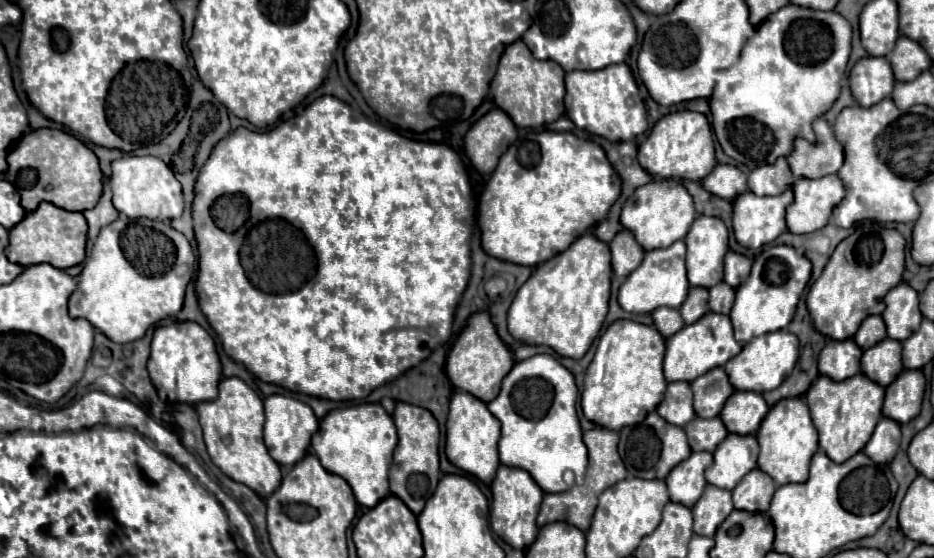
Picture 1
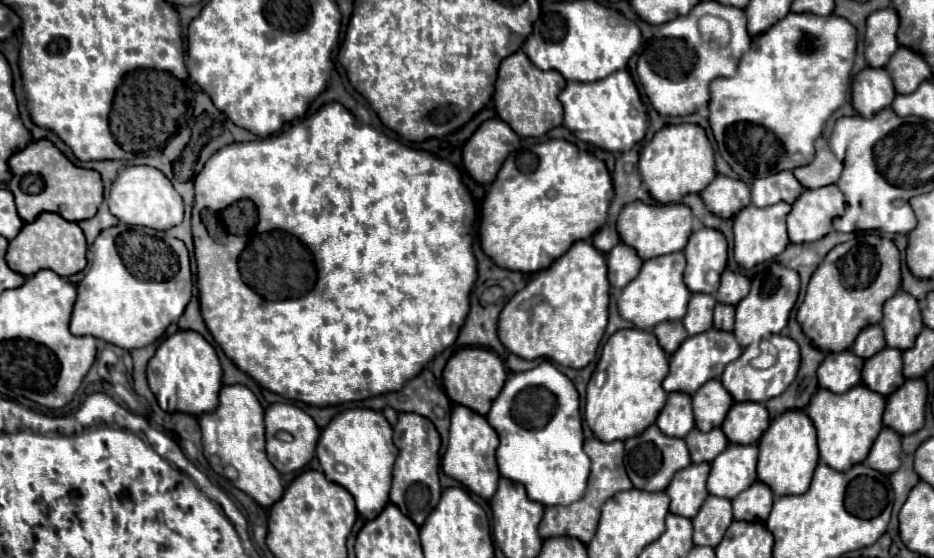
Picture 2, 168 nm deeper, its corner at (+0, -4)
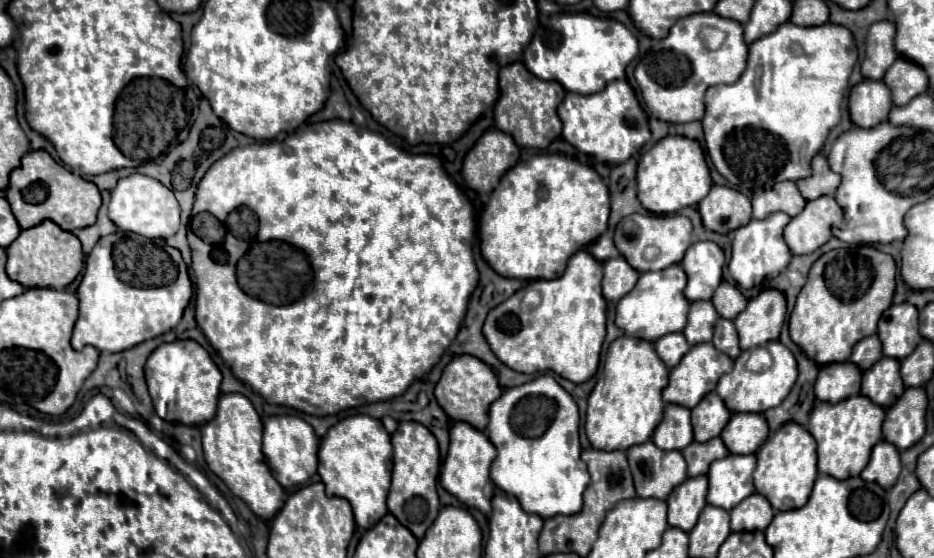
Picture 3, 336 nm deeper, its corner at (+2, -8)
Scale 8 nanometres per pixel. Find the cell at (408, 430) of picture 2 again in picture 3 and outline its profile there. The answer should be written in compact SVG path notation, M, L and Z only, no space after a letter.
M400 422L398 430L392 434L392 446L394 472L392 488L388 494L388 510L420 540L440 510L440 500L436 492L436 480L440 472L438 442L426 426L418 422Z

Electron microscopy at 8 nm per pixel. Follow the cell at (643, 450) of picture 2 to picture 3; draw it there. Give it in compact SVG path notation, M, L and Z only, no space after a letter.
M648 440L648 442L640 444L640 446L628 448L626 456L628 456L630 472L634 476L636 494L640 498L660 498L660 500L666 500L666 496L680 482L684 482L684 478L686 478L686 460L684 460L680 450L662 450L652 440Z

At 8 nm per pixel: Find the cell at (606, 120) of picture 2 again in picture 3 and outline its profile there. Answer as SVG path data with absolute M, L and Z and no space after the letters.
M614 80L602 92L588 96L568 92L562 104L558 106L558 116L564 124L562 138L580 152L590 154L606 164L626 162L636 150L640 150L650 140L648 116L640 108L636 94L626 80Z

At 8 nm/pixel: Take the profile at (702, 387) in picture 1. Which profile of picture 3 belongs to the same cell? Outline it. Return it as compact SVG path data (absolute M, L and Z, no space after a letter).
M708 392L698 406L692 408L692 428L696 442L708 442L720 436L722 428L730 418L730 410L716 392Z

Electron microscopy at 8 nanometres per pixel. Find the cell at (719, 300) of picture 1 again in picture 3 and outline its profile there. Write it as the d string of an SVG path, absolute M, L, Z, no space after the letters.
M720 318L716 322L716 330L714 330L714 340L712 344L728 354L730 358L736 358L740 354L740 348L738 348L738 334L736 334L736 328L734 328L734 322L732 320L726 320L726 318Z

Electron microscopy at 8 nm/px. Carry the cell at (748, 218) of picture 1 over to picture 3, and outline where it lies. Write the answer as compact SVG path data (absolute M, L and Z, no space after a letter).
M774 212L774 214L766 216L764 220L750 220L748 224L734 230L732 258L730 258L728 270L740 288L752 288L752 286L764 282L764 278L780 274L788 266L792 252L788 250L784 238L782 238L782 230L788 222L790 222L788 214Z

